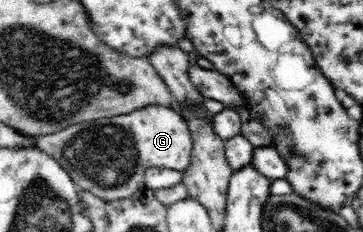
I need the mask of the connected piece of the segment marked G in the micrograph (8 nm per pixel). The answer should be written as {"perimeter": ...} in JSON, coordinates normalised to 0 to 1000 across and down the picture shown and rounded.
{"perimeter":[[[405,453],[350,496],[223,526],[96,595],[102,642],[182,728],[218,819],[284,866],[366,849],[402,806],[394,754],[410,728],[482,728],[501,746],[526,703],[529,599],[512,517],[477,461],[444,453]]]}

